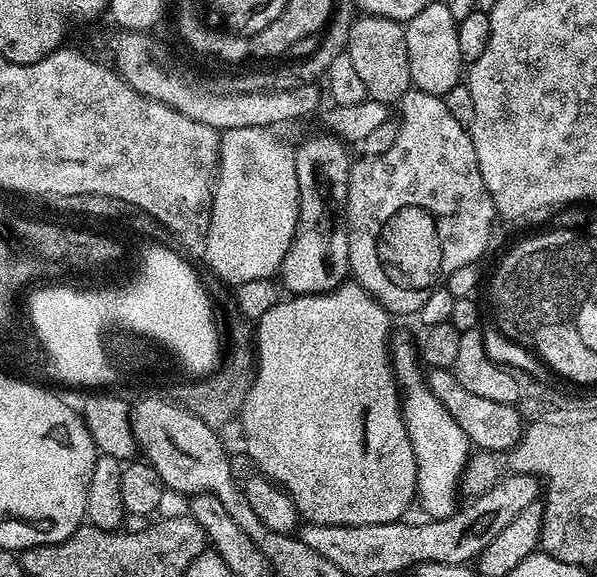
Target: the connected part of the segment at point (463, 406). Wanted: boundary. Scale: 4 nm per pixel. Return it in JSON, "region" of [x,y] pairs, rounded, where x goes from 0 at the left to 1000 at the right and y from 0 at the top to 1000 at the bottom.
{"region":[[[745,638],[720,640],[714,653],[719,676],[725,676],[739,704],[745,704],[752,718],[759,718],[760,728],[797,778],[824,787],[848,787],[858,776],[868,775],[879,747],[879,730],[864,702],[826,697],[819,690],[806,690],[801,683],[786,683],[786,676],[779,676],[779,669],[765,662],[760,643]]]}

